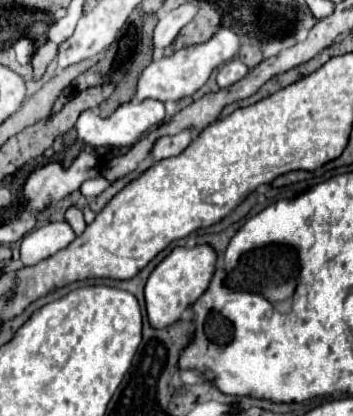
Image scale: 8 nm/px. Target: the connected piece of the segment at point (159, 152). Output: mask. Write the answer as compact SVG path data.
M188 127L188 129L180 131L178 135L158 139L158 141L156 141L156 145L154 145L154 149L152 149L154 159L156 159L156 161L160 161L160 159L166 159L166 157L172 157L172 155L182 153L182 151L190 145L192 137L194 137L194 129L192 129L192 127Z

